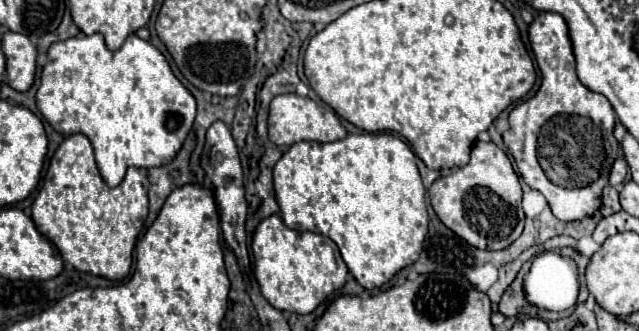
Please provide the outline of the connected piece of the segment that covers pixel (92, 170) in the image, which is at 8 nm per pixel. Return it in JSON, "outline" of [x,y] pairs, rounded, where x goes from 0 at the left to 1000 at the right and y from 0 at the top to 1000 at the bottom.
{"outline":[[[111,408],[89,444],[89,456],[83,462],[83,474],[77,486],[74,529],[70,529],[67,559],[49,625],[49,637],[52,637],[49,662],[58,686],[58,698],[64,698],[64,710],[70,710],[92,752],[95,782],[102,795],[111,795],[121,819],[130,819],[130,825],[155,831],[155,837],[164,837],[174,849],[189,849],[205,819],[211,728],[214,728],[214,710],[224,692],[224,668],[230,656],[230,619],[233,619],[230,613],[230,559],[233,559],[233,547],[224,529],[224,517],[214,505],[202,505],[196,541],[183,565],[177,565],[177,571],[167,565],[152,517],[146,444],[139,432],[139,420],[133,408]]]}

